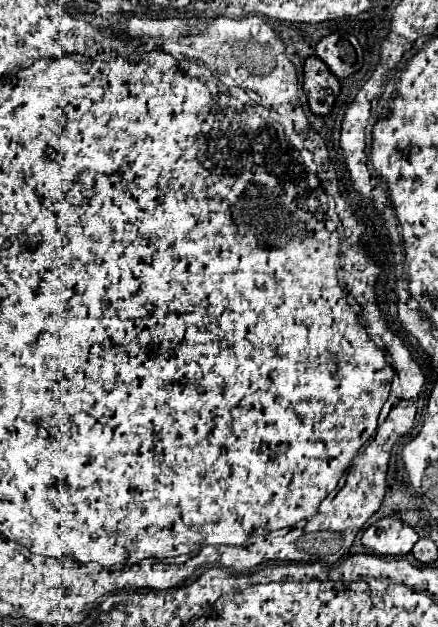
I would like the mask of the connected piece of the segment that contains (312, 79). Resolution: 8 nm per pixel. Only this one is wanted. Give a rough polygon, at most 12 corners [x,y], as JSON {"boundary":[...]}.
{"boundary":[[317,58],[305,60],[309,108],[327,116],[341,84]]}

